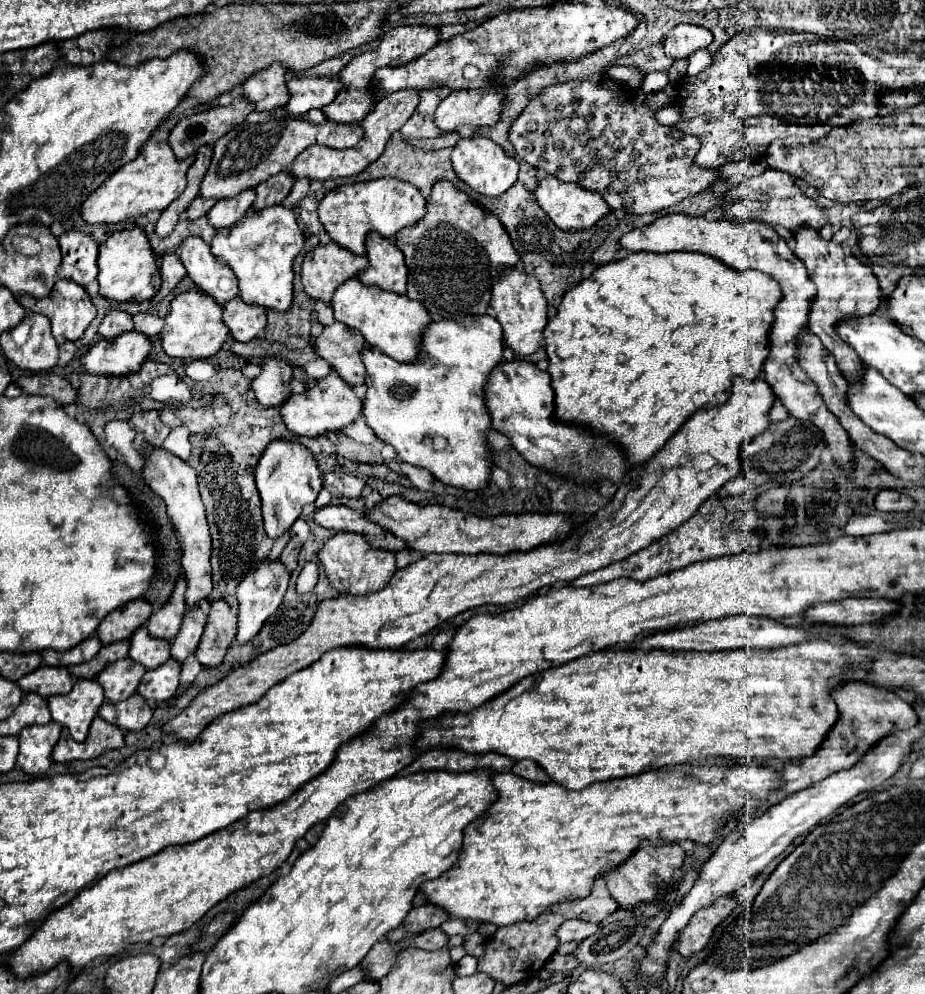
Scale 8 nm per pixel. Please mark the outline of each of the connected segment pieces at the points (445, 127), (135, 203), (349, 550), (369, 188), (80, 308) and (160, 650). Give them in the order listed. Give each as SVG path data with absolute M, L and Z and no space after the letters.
M487 87L487 91L451 91L447 99L443 99L435 109L435 127L443 133L457 131L461 125L473 125L483 127L495 123L499 119L503 105L503 95L499 95L499 87Z
M151 137L147 141L147 147L139 153L139 159L135 163L127 163L123 171L117 171L95 191L95 195L89 195L89 199L83 203L81 219L89 225L97 223L123 223L127 219L137 219L139 215L145 215L149 211L163 211L173 199L179 197L185 189L185 173L189 165L193 163L193 157L189 159L175 159L171 147L167 143L155 143Z
M337 533L335 537L331 537L321 547L319 561L325 565L325 573L331 581L331 585L339 593L349 593L349 595L365 595L365 593L387 587L391 577L397 571L395 553L369 547L367 539L363 539L363 535L359 535L359 533Z
M373 179L353 185L341 185L329 191L319 203L319 219L331 241L355 255L365 255L367 233L377 231L383 237L395 237L401 229L413 227L427 213L427 203L417 187L399 179Z
M59 279L51 291L51 297L47 299L19 295L17 301L33 313L49 317L53 335L67 341L77 341L97 315L87 291L69 279Z
M141 627L141 631L137 631L131 637L131 649L129 649L129 657L135 663L141 663L145 669L155 669L161 667L171 655L169 655L169 641L165 639L155 639L147 633L145 627Z

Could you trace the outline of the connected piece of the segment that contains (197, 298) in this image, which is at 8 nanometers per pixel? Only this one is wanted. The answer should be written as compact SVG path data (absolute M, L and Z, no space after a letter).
M197 291L181 293L171 303L171 313L167 315L165 327L161 331L163 351L169 357L177 357L177 359L209 359L221 349L227 337L229 331L221 321L221 305L215 303L215 299L211 299L209 295Z

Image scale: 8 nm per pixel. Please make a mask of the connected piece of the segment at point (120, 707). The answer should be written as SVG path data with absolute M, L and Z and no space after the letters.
M137 693L121 703L103 703L99 709L99 717L117 725L121 731L141 731L151 715L151 707Z

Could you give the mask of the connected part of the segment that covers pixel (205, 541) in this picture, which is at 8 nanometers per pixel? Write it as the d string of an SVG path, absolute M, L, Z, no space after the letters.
M151 449L147 453L147 463L143 469L143 479L147 485L165 501L167 505L167 515L171 523L175 525L181 549L183 549L183 569L187 575L187 607L199 607L201 599L209 599L213 591L211 583L211 535L209 535L209 523L205 515L205 505L201 501L199 489L197 489L197 477L195 471L175 457L173 453L165 449Z

